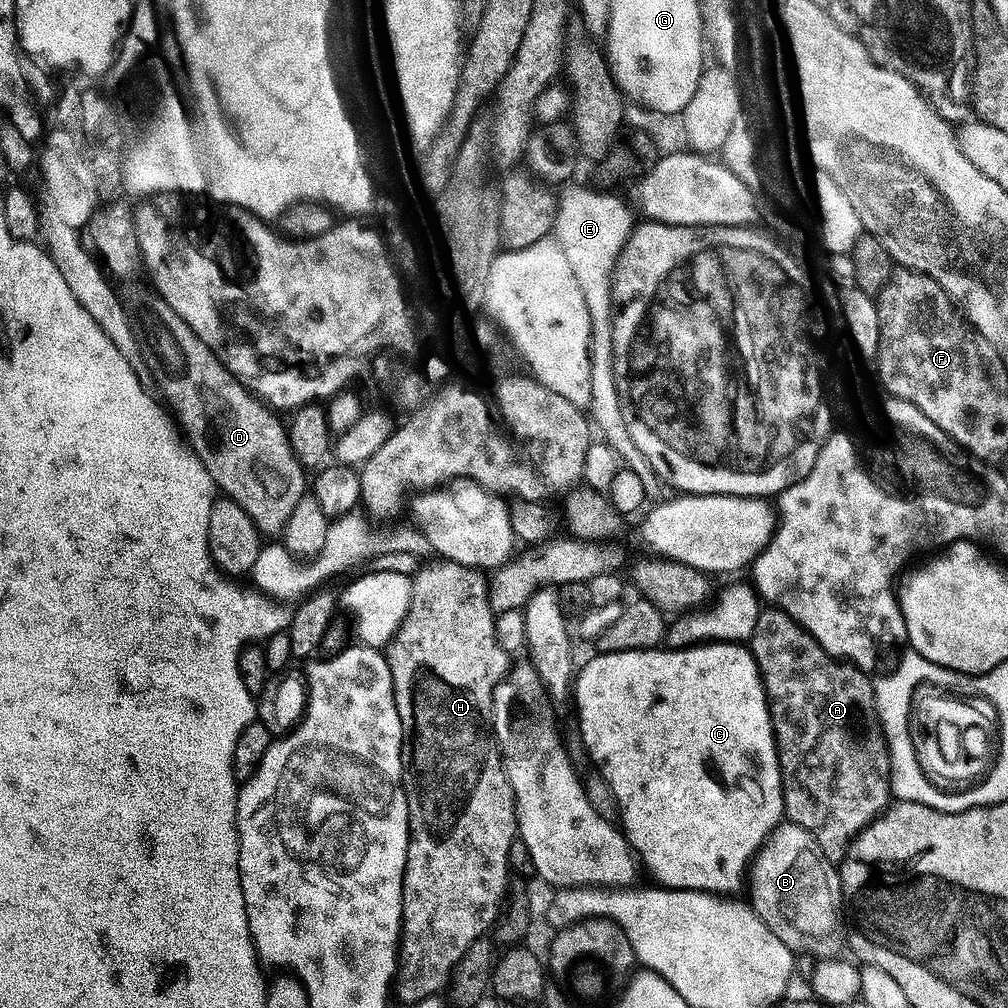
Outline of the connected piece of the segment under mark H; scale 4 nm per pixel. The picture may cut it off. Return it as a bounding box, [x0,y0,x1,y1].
[386,562,518,1006]

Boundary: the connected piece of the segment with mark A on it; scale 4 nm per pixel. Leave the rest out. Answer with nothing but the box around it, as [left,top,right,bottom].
[750,610,894,862]

